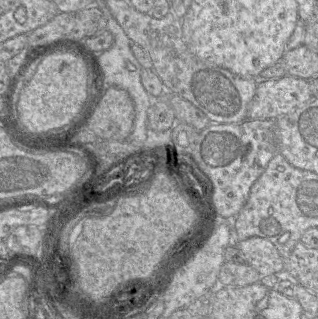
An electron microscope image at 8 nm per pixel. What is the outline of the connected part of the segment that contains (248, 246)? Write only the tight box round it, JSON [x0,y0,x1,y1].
[235,237,284,276]

